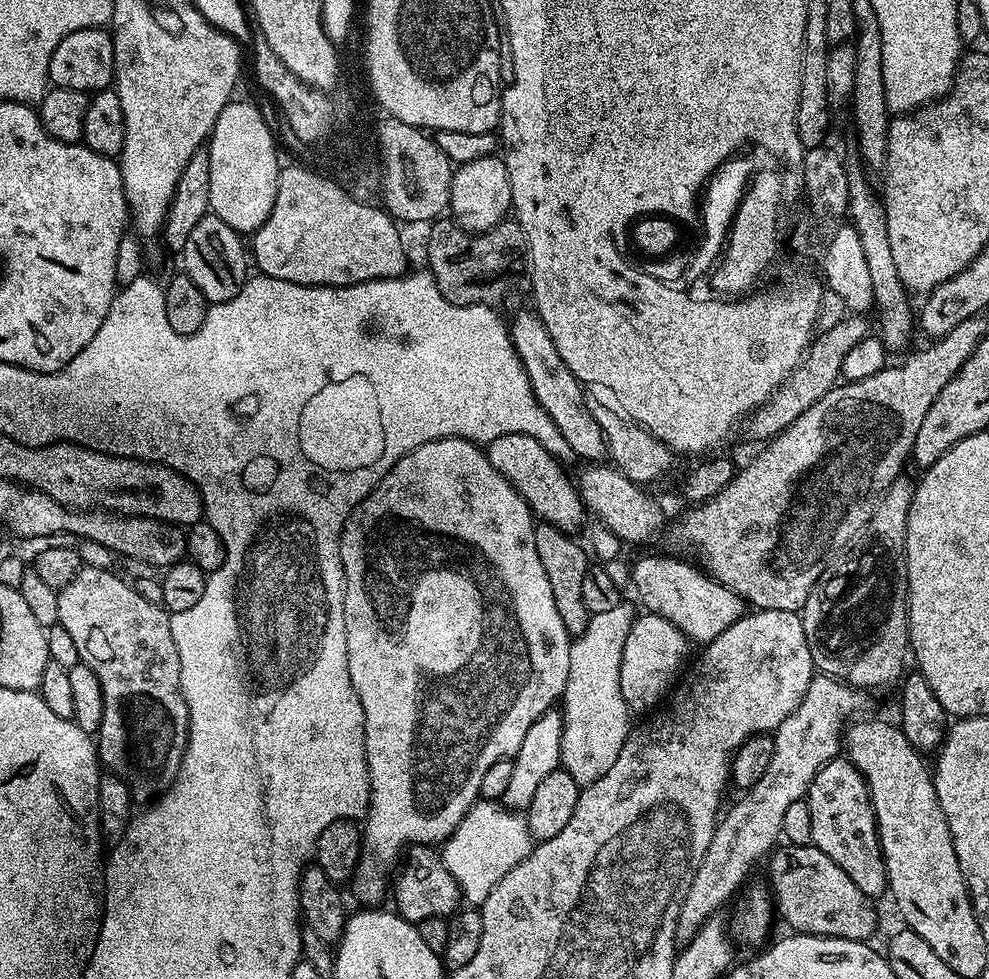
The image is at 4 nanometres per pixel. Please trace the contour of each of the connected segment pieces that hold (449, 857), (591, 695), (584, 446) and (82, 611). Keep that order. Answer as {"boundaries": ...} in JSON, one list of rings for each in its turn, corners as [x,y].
{"boundaries":[[[[481,798],[464,815],[462,822],[454,829],[452,835],[443,841],[442,855],[446,870],[450,870],[454,882],[458,882],[461,897],[467,903],[468,900],[472,903],[469,905],[479,906],[486,902],[490,890],[494,890],[494,886],[498,882],[502,882],[502,878],[506,878],[506,874],[510,874],[510,870],[514,870],[514,866],[518,866],[518,862],[522,862],[532,853],[533,847],[534,841],[528,829],[527,819],[519,811],[506,808],[503,803],[495,800]]],[[[621,602],[603,614],[591,614],[586,630],[570,646],[570,674],[562,697],[564,729],[560,763],[581,786],[602,778],[614,766],[630,731],[630,713],[620,689],[620,667],[622,646],[626,646],[626,634],[630,634],[633,619],[634,611],[628,602]]],[[[531,307],[520,308],[513,314],[512,320],[507,321],[507,325],[508,337],[512,339],[516,357],[526,370],[526,378],[530,378],[534,398],[538,398],[546,414],[550,414],[562,438],[570,442],[573,457],[581,456],[584,462],[603,461],[608,456],[608,443],[602,434],[602,426],[598,426],[598,418],[594,418],[594,414],[590,414],[590,406],[586,406],[585,385],[577,380],[570,366],[562,362],[562,354],[558,354],[540,315]]],[[[81,566],[78,574],[56,594],[59,625],[77,646],[79,663],[85,664],[98,678],[104,695],[102,722],[95,737],[101,765],[128,785],[137,801],[159,797],[171,788],[188,748],[188,707],[180,689],[180,659],[174,634],[170,634],[169,613],[159,603],[147,600],[120,576],[104,568]]]]}

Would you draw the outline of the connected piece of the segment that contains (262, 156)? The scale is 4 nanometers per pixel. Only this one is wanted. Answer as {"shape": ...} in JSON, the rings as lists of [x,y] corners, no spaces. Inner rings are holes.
{"shape":[[[231,100],[223,108],[207,145],[210,154],[211,213],[241,234],[251,234],[269,217],[282,167],[274,136],[263,114],[250,102]]]}

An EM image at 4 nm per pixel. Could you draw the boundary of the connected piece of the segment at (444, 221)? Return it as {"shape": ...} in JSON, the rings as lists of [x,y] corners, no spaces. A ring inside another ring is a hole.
{"shape":[[[440,218],[428,232],[428,264],[442,298],[458,306],[467,304],[499,305],[504,296],[504,284],[500,279],[508,272],[516,251],[525,247],[524,232],[515,219],[505,218],[487,232],[469,235],[459,224],[448,218]],[[433,227],[433,228],[432,228]]]}

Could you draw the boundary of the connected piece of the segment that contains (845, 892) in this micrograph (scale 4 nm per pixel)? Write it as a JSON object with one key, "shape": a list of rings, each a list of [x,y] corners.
{"shape":[[[809,842],[806,845],[794,845],[785,843],[783,846],[777,847],[775,851],[767,857],[766,865],[768,864],[768,880],[772,883],[770,887],[770,895],[774,901],[775,911],[789,924],[793,933],[801,936],[829,936],[830,938],[846,938],[847,940],[863,940],[871,941],[872,935],[876,932],[876,908],[873,897],[862,894],[862,890],[858,890],[858,886],[854,886],[853,880],[842,871],[842,866],[838,866],[838,862],[834,862],[834,858],[830,858],[826,854],[822,854],[822,850],[818,850],[816,845]]]}

